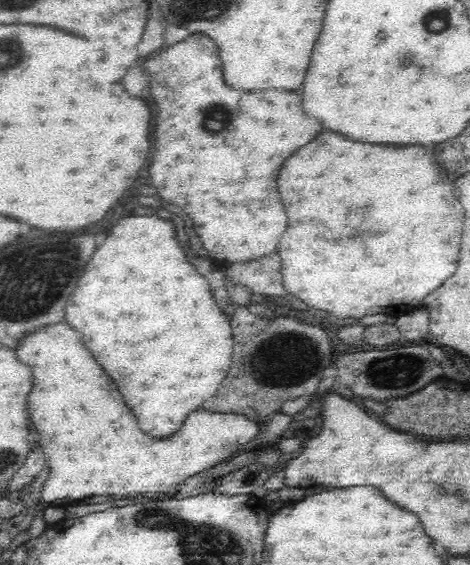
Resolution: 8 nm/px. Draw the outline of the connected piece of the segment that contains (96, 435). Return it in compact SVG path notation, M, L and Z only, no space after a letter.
M61 323L61 325L53 325L53 327L41 327L39 331L23 337L21 345L17 347L17 357L21 357L21 361L25 365L29 365L33 369L33 391L29 395L29 409L33 411L33 423L37 425L37 431L39 431L39 443L43 445L45 449L45 455L47 455L47 465L50 467L48 478L44 482L43 489L41 491L40 501L43 505L48 505L49 508L64 507L67 504L71 504L71 501L81 501L85 497L103 497L103 495L121 495L121 497L127 497L127 495L143 495L143 497L149 497L149 495L158 495L163 493L169 493L169 491L177 491L189 477L195 477L211 467L215 467L217 463L222 463L229 457L239 455L245 449L245 445L255 441L261 433L259 423L247 419L247 416L241 414L224 414L224 413L207 413L207 411L195 411L191 413L191 417L187 417L183 423L183 429L177 431L175 435L171 435L169 439L151 439L147 437L139 427L137 427L137 419L133 417L131 409L123 405L121 401L121 395L115 391L115 385L109 381L109 377L105 377L105 373L101 373L101 367L93 361L89 349L85 349L81 337L77 337L77 333L73 329L69 329L69 325Z

